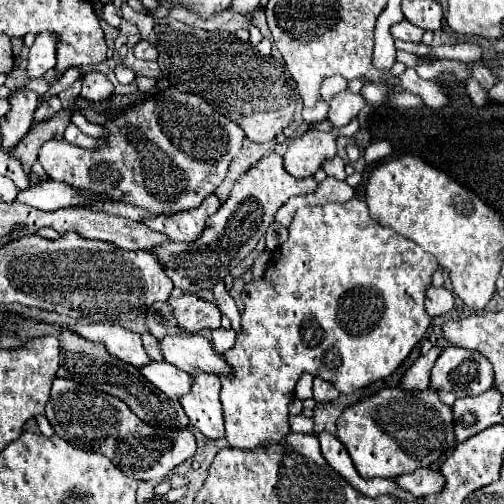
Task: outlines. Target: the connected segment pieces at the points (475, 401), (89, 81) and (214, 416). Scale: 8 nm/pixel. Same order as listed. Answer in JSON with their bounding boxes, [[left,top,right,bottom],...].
[[452,390,502,442],[82,70,114,102],[180,374,224,440]]

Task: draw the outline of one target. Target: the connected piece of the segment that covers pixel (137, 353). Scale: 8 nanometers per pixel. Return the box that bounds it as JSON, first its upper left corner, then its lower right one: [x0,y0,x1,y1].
[68,324,152,368]

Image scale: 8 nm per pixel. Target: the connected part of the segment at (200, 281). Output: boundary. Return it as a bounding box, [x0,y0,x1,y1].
[154,152,318,332]

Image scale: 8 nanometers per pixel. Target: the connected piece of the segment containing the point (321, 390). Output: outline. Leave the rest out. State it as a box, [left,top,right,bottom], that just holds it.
[314,378,340,402]

